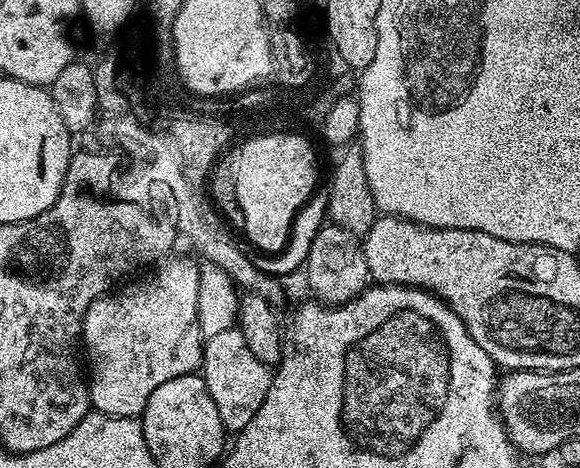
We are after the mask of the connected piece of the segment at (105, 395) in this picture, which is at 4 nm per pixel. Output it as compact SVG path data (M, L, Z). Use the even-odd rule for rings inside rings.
M176 257L165 260L160 266L157 266L151 273L150 277L140 281L127 282L126 286L119 286L112 292L98 297L93 301L85 313L85 319L82 321L82 343L84 351L88 353L88 378L87 389L89 391L91 408L95 412L112 415L113 417L138 417L146 409L148 399L151 398L152 392L156 391L159 385L166 383L169 379L179 378L180 375L195 373L201 368L202 350L204 338L202 329L199 327L199 266L197 263L188 259L176 259Z

